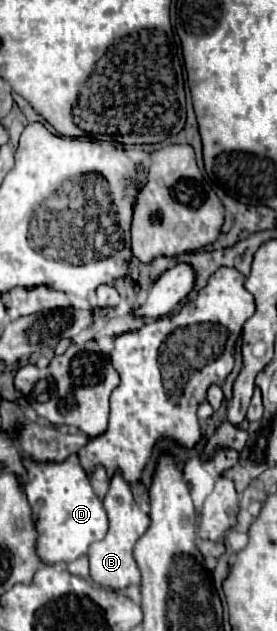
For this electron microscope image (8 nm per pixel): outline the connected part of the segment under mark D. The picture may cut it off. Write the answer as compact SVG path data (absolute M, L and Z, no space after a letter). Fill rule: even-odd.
M74 454L60 464L36 464L24 458L24 466L28 468L28 484L24 486L24 492L28 494L32 516L36 520L38 552L42 562L72 562L84 556L92 542L104 538L108 530L108 518L102 502L96 498L90 486L84 468L78 462L78 456Z

